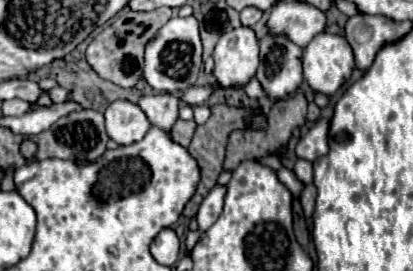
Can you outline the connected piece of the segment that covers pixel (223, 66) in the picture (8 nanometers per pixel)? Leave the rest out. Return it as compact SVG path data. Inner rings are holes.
M252 28L226 32L214 48L214 76L222 86L248 84L258 70L258 38Z

